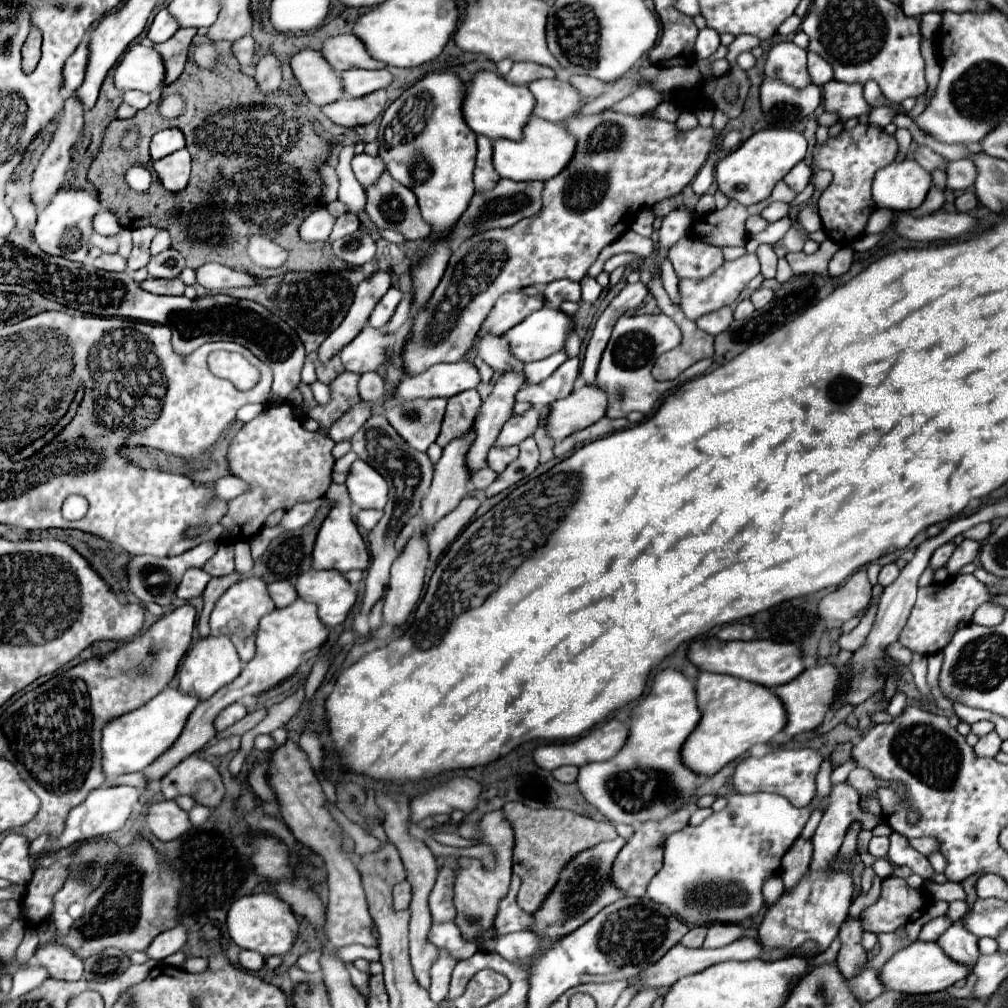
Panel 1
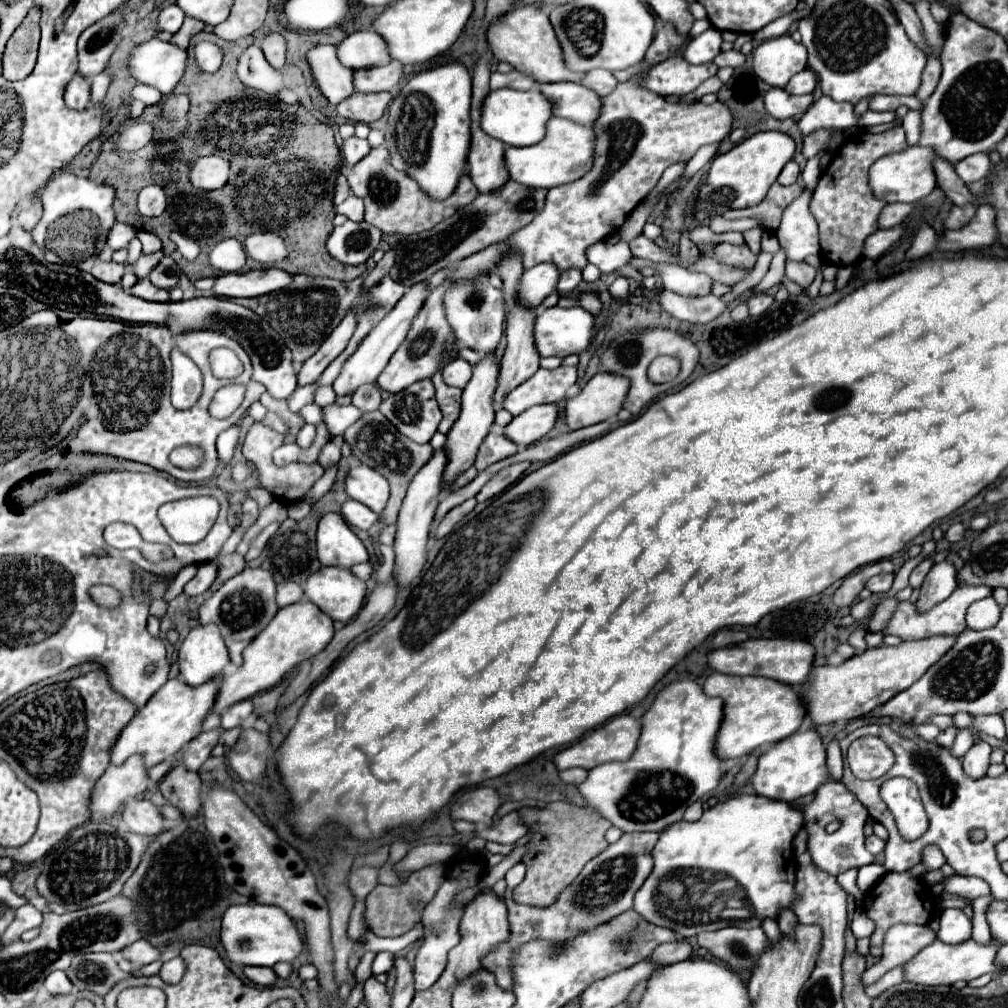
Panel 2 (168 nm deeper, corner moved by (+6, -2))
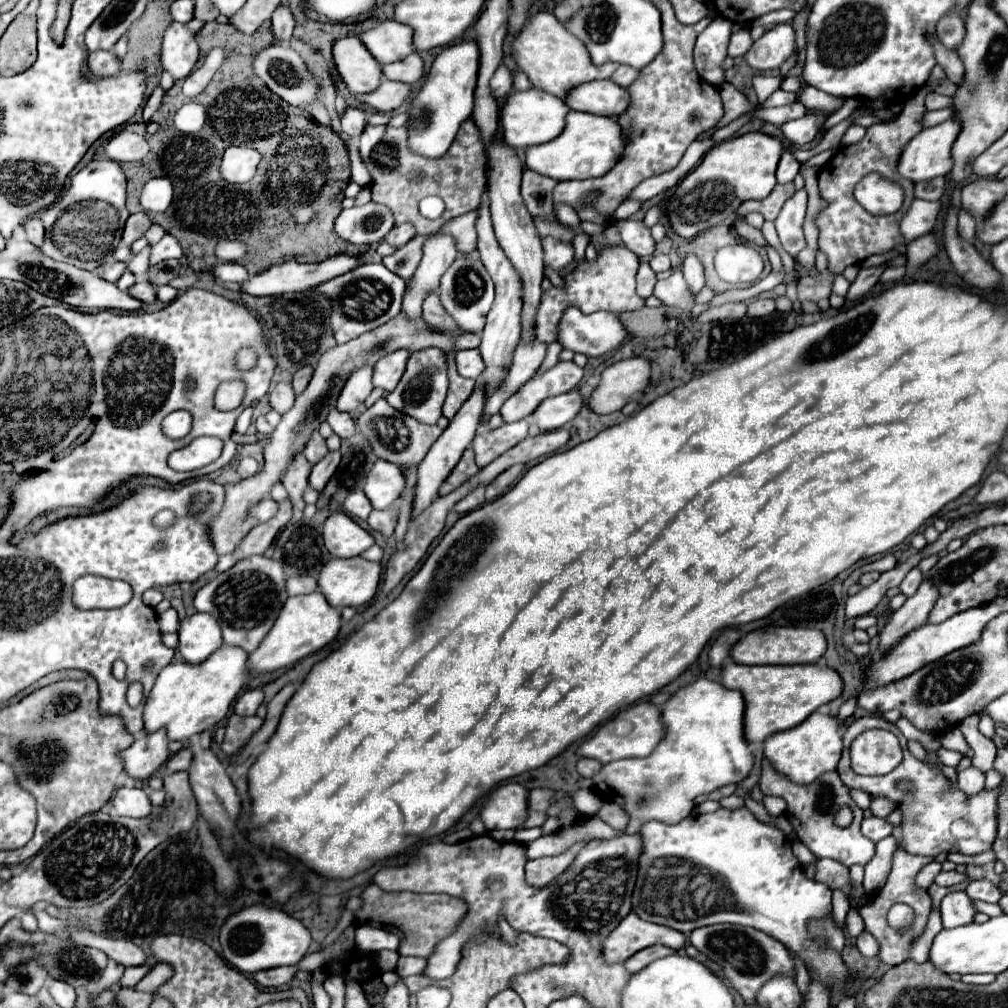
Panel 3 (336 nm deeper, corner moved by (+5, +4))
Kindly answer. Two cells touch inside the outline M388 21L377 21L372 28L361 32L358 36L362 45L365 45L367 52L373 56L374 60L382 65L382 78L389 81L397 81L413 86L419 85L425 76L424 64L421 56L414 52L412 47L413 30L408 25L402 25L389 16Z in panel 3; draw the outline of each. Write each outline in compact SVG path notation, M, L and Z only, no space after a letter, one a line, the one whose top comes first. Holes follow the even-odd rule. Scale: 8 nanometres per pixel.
M389 16L388 21L377 21L372 28L361 32L358 36L362 45L374 60L384 66L414 53L412 47L413 30L408 25L402 25Z
M414 52L408 57L401 58L401 61L382 66L382 78L417 86L425 76L423 65L421 56Z

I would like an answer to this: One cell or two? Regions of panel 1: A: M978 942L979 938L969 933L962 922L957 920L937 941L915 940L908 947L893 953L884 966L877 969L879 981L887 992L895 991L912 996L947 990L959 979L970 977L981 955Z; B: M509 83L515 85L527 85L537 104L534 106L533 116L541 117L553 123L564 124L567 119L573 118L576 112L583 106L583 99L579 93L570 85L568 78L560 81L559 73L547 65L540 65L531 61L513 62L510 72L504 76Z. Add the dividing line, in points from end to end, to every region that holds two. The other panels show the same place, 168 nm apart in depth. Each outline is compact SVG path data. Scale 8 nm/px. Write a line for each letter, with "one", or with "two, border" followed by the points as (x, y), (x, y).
A: two, border (935, 941), (948, 956), (964, 964), (970, 970)
B: two, border (558, 76), (553, 78), (537, 78), (527, 85)

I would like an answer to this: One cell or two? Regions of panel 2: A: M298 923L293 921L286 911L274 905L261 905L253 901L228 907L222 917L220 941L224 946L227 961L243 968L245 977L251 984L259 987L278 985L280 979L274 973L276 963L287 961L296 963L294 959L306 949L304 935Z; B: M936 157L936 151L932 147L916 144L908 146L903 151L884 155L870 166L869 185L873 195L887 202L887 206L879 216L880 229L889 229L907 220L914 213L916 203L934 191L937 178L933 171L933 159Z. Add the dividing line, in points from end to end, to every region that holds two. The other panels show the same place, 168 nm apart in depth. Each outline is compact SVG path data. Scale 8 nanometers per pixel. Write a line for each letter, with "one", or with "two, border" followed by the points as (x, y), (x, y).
A: two, border (243, 968), (248, 965), (270, 966), (272, 968)
B: two, border (915, 203), (896, 202), (887, 204)

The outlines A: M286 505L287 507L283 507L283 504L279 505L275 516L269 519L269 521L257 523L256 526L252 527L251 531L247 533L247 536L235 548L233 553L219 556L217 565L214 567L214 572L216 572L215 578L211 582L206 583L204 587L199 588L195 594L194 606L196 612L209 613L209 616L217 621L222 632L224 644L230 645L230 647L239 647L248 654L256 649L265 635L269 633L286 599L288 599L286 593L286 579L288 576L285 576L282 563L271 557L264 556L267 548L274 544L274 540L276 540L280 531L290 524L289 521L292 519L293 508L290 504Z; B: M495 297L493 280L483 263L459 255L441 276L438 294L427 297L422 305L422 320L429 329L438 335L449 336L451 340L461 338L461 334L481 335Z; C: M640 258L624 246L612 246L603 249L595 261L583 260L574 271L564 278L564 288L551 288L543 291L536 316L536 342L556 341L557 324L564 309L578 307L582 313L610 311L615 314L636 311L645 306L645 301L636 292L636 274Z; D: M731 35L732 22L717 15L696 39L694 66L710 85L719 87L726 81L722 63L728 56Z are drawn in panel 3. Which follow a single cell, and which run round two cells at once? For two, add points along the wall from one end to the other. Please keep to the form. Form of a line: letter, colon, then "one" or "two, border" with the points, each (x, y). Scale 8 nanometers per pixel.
A: two, border (263, 556), (260, 554), (246, 556), (230, 568), (216, 574)
B: two, border (438, 294), (444, 311), (462, 333)
C: one
D: one

